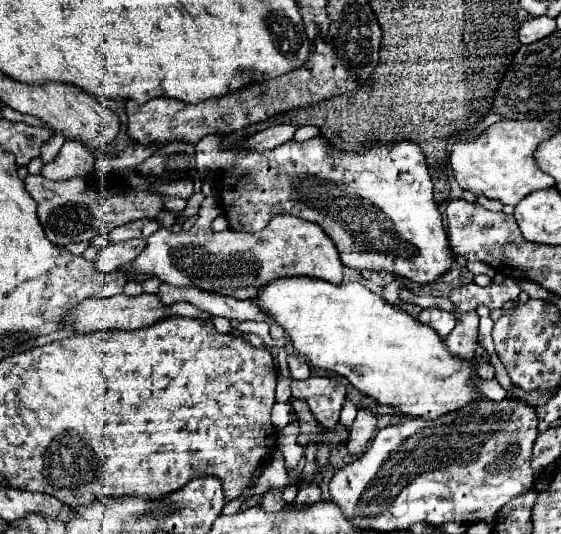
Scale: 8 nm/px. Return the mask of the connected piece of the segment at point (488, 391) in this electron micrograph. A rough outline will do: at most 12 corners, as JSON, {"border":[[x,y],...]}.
{"border":[[474,375],[476,389],[485,397],[499,402],[505,390],[496,378],[484,380]]}

